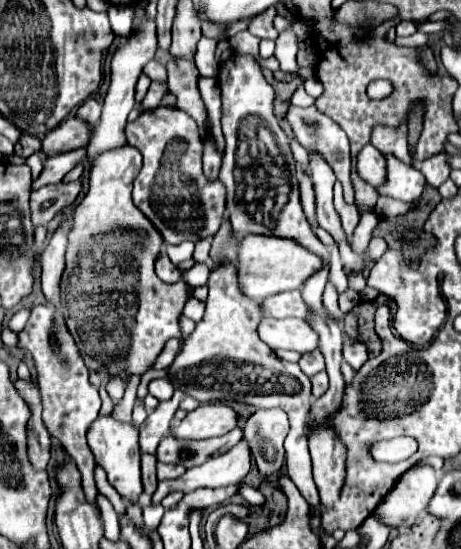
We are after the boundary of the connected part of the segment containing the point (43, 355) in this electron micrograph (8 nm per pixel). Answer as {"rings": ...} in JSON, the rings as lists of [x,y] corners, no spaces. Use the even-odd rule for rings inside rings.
{"rings":[[[50,305],[34,307],[24,331],[18,333],[18,347],[26,349],[36,361],[38,385],[40,385],[42,405],[44,405],[42,421],[44,421],[44,425],[48,429],[50,437],[56,437],[62,443],[62,447],[66,449],[66,453],[74,459],[74,463],[76,463],[76,467],[78,467],[78,471],[82,475],[84,495],[86,495],[88,503],[96,505],[96,497],[98,497],[98,489],[96,489],[96,483],[94,483],[96,461],[94,461],[94,455],[92,455],[92,451],[90,451],[90,447],[86,443],[86,431],[88,431],[90,423],[98,417],[98,411],[100,411],[102,403],[100,403],[98,391],[88,381],[88,369],[86,369],[84,361],[80,359],[78,347],[76,347],[72,335],[68,333],[62,317],[60,317],[60,339],[62,339],[60,349],[66,355],[66,365],[62,365],[54,357],[54,353],[50,349],[50,331],[54,331],[52,319],[56,319],[56,317],[58,317],[58,313]]]}

